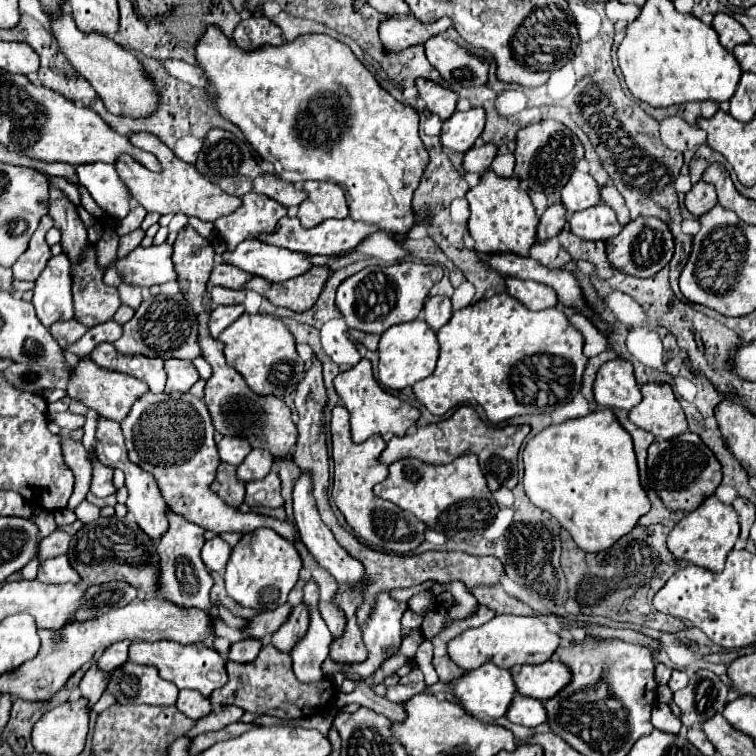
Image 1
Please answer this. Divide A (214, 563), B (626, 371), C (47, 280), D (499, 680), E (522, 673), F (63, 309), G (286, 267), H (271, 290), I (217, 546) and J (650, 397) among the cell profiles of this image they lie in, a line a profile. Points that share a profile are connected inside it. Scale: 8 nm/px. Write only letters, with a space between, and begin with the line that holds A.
A I
B
C F
D
E
G
H
J

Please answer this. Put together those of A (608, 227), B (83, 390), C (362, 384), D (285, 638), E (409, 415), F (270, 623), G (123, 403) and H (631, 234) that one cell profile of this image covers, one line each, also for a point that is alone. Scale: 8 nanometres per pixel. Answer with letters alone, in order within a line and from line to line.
A
B G
C E
D
F
H

